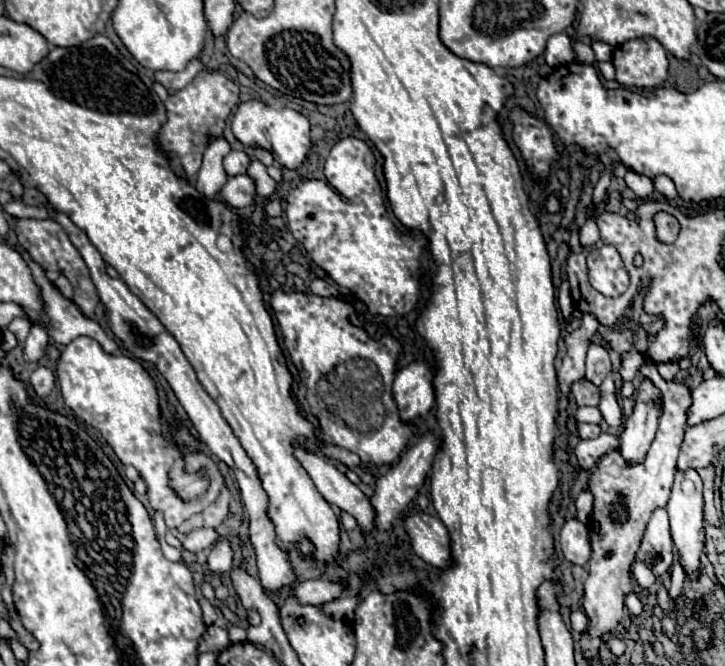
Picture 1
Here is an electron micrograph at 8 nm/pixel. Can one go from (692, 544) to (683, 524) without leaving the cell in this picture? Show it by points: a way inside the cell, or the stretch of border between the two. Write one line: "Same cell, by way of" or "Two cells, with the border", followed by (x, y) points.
Same cell, by way of (688, 534)

